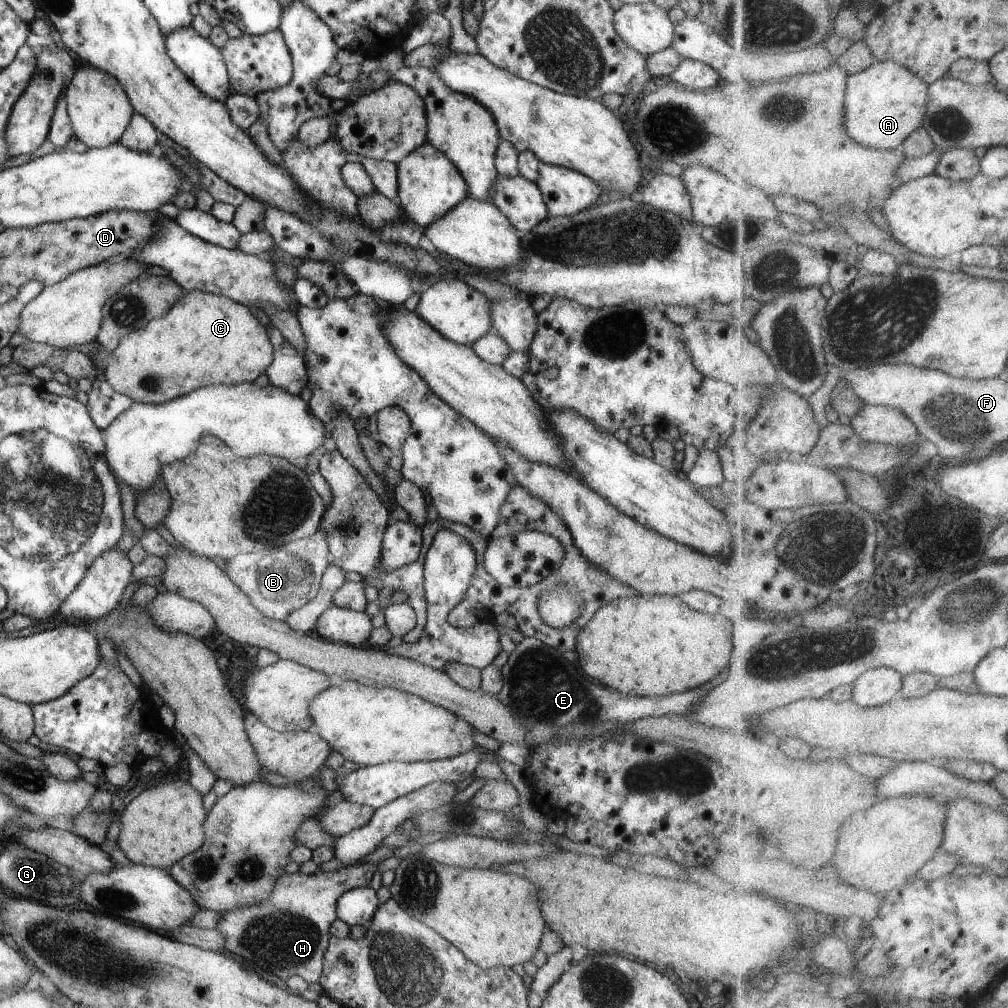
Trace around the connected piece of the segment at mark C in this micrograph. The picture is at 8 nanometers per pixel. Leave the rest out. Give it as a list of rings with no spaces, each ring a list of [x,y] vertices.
[[[190,291],[164,316],[153,318],[144,328],[122,337],[117,347],[111,350],[103,373],[116,392],[129,396],[134,402],[162,404],[208,384],[253,383],[272,364],[273,352],[267,328],[247,306],[214,293]]]

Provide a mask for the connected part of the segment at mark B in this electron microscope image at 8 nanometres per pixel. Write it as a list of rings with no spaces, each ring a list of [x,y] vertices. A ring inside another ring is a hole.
[[[318,530],[308,538],[279,547],[262,549],[257,553],[237,554],[225,561],[225,573],[266,618],[285,622],[291,612],[300,609],[318,594],[322,573],[331,559],[325,532]]]

